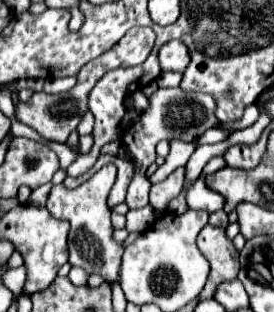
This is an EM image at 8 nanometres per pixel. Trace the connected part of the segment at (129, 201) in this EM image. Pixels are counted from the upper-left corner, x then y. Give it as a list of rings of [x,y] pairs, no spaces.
[[[176,87],[176,89],[158,89],[150,97],[150,105],[152,107],[142,113],[140,123],[132,125],[132,139],[128,137],[124,141],[124,145],[130,149],[136,165],[138,165],[136,179],[130,183],[128,195],[126,195],[126,205],[130,209],[142,209],[142,207],[148,205],[150,183],[144,177],[144,173],[146,173],[146,167],[150,163],[154,163],[154,149],[156,149],[158,141],[172,139],[172,137],[178,137],[178,139],[184,139],[184,141],[194,141],[200,133],[204,133],[206,129],[210,129],[210,127],[214,127],[218,123],[218,119],[214,115],[216,101],[214,101],[212,95],[204,95],[204,93],[192,95],[192,93],[182,91],[180,87]]]

